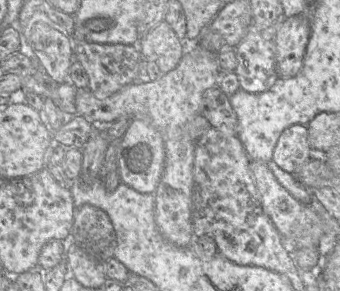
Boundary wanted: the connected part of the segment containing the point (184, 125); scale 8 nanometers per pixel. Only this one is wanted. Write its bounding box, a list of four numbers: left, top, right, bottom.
[75,45,220,248]

